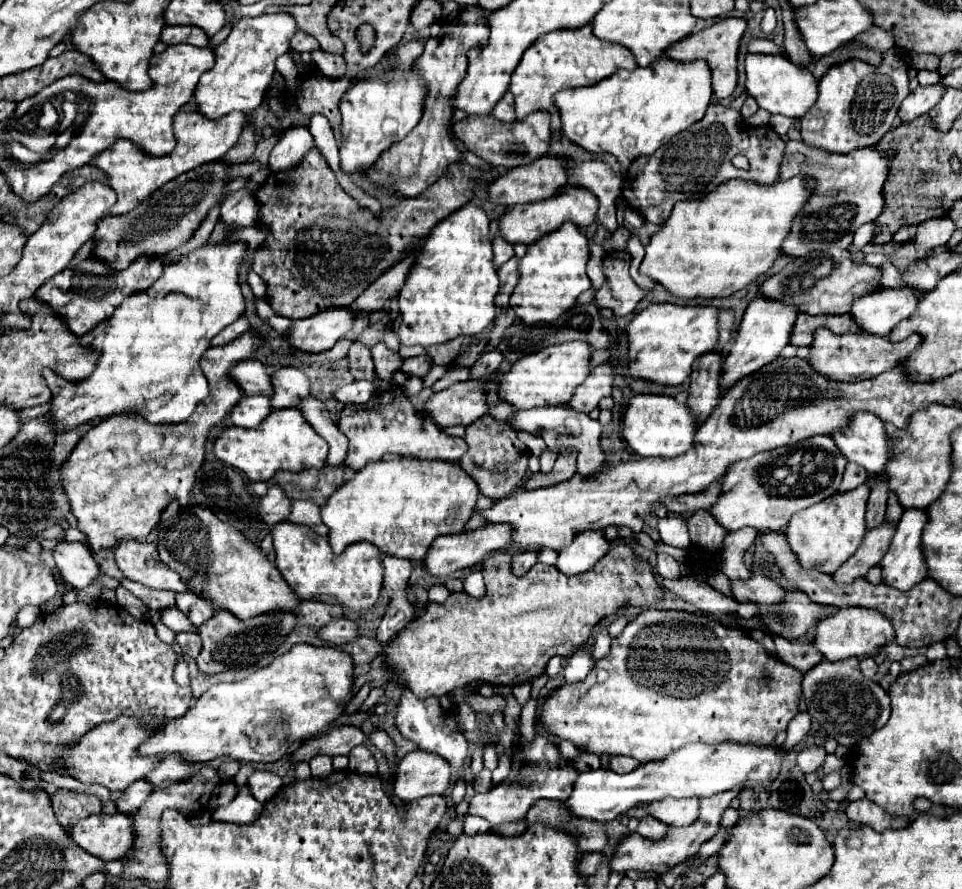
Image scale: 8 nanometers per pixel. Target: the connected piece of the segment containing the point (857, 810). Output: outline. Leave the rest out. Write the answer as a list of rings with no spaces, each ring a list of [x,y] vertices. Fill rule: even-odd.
[[[861,798],[857,802],[851,802],[847,806],[847,812],[851,822],[857,822],[857,824],[867,824],[871,826],[875,832],[883,832],[887,828],[905,828],[909,824],[907,818],[901,818],[901,816],[891,816],[887,814],[881,806],[873,804],[871,800],[867,798]]]

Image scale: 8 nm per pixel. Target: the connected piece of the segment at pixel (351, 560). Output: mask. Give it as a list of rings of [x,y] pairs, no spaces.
[[[279,522],[271,530],[275,546],[275,564],[289,582],[289,586],[301,596],[301,600],[319,600],[325,604],[339,604],[357,612],[371,608],[383,586],[383,564],[379,548],[373,544],[351,544],[335,556],[325,536],[311,540],[315,532],[307,526]]]

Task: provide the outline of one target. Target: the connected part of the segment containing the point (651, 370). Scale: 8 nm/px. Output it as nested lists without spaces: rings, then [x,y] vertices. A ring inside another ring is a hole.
[[[649,304],[625,326],[629,344],[629,376],[661,386],[681,386],[697,356],[711,352],[717,342],[717,308]]]

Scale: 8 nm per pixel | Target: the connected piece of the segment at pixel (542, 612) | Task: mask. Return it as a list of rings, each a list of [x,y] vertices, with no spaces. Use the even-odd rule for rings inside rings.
[[[613,546],[601,562],[577,576],[565,576],[555,566],[537,562],[525,576],[517,578],[511,572],[511,554],[499,552],[483,562],[483,576],[487,594],[481,600],[467,596],[465,592],[455,592],[447,598],[447,604],[429,604],[425,612],[415,618],[407,628],[403,628],[381,652],[383,664],[393,672],[393,680],[417,694],[417,698],[443,696],[453,688],[461,688],[473,682],[489,682],[501,686],[517,686],[537,678],[549,658],[569,656],[589,638],[591,628],[605,616],[615,614],[621,604],[631,602],[635,606],[655,604],[663,598],[663,588],[655,582],[651,566],[631,552],[625,554],[623,548]]]

